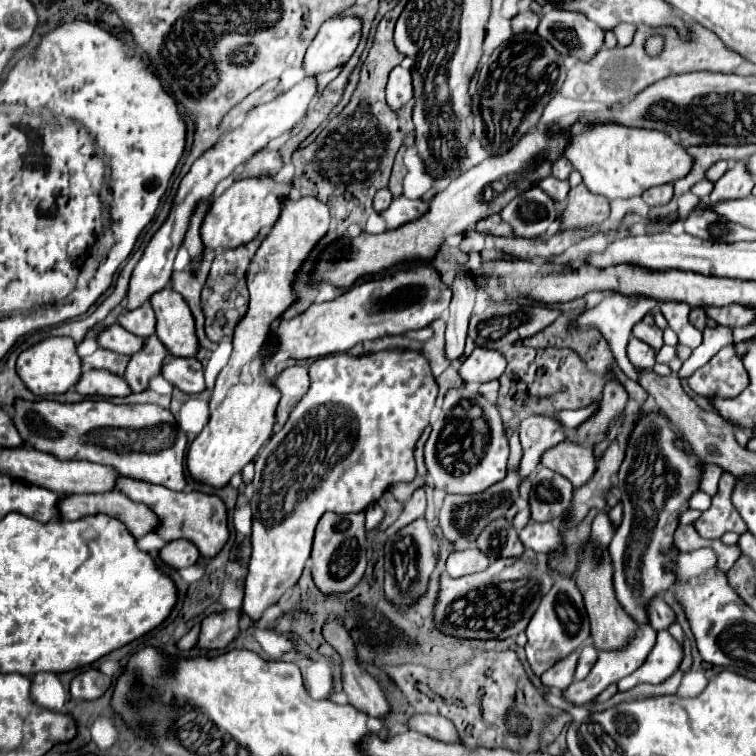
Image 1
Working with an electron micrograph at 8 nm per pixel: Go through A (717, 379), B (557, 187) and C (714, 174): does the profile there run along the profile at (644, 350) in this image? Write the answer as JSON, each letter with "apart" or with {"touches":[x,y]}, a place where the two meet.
{"A":"apart","B":"apart","C":"apart"}

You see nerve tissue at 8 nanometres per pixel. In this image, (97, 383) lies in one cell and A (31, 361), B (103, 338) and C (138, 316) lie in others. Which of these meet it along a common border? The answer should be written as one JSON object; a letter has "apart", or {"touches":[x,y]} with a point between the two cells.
{"A":{"touches":[79,378]},"B":"apart","C":"apart"}

